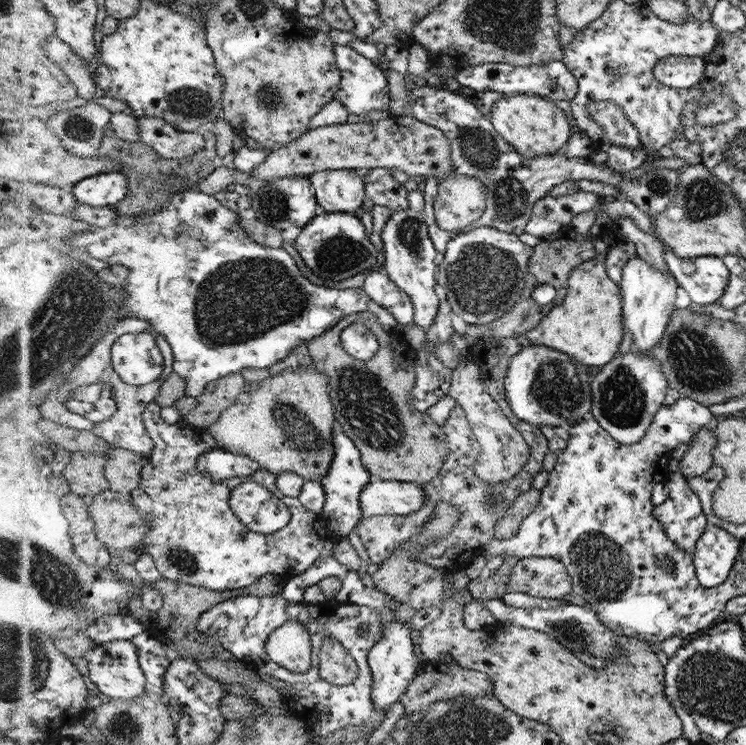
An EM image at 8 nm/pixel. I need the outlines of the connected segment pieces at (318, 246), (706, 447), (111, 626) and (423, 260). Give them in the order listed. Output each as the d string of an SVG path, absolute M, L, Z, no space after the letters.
M321 212L306 225L297 236L294 248L298 251L304 264L316 276L332 281L341 281L366 271L368 266L377 262L375 243L364 232L364 224L348 212Z
M713 425L698 430L698 434L689 444L679 456L679 471L686 480L706 473L714 464L713 448L716 446L716 434Z
M117 614L99 618L99 621L90 627L88 635L100 644L115 640L133 640L146 631L146 625L138 618L130 614Z
M409 206L404 210L393 211L381 230L381 239L385 258L383 270L390 280L410 298L414 306L413 323L427 331L436 322L436 316L440 314L438 302L442 304L442 300L438 300L438 296L434 292L436 249L428 234L427 221L420 212L412 211Z

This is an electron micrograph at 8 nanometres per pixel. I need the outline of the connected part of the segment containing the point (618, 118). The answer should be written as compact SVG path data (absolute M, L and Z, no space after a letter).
M596 101L587 106L594 121L600 123L611 144L621 148L643 150L637 128L627 119L623 110L612 101Z

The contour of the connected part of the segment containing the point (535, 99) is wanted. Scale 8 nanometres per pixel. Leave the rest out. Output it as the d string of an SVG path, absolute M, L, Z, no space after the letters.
M534 94L508 95L492 107L489 119L493 127L520 154L533 157L537 154L562 152L573 134L572 126L562 108L552 101Z

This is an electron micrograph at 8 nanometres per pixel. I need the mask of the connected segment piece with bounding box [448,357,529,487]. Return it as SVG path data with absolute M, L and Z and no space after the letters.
M472 357L462 360L452 372L453 380L448 395L455 398L457 404L464 409L471 433L480 444L481 453L477 458L475 473L490 487L498 487L501 482L507 481L522 470L529 459L528 444L486 390L480 367L475 364Z

